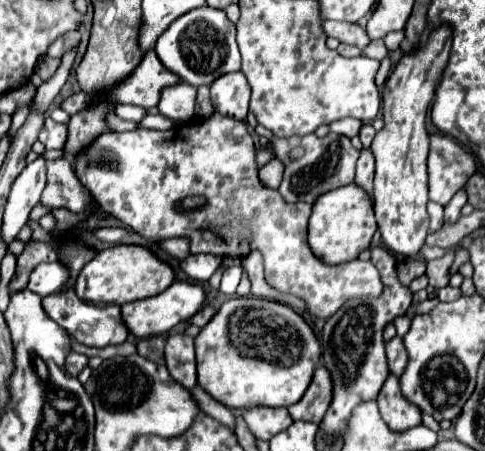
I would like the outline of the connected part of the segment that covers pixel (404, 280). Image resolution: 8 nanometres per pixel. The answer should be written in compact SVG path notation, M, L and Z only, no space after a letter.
M407 258L407 260L403 260L403 262L397 266L397 272L399 272L401 284L409 286L411 280L419 278L421 274L425 274L425 262L421 262L419 258Z

